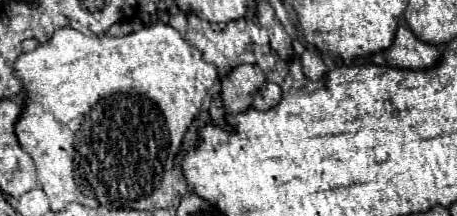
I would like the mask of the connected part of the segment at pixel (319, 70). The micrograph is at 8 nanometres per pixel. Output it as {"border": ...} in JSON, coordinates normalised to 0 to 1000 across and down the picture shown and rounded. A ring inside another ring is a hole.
{"border":[[[667,227],[667,236],[654,255],[654,292],[659,292],[659,310],[663,310],[667,356],[681,366],[681,375],[698,375],[698,366],[716,338],[716,310],[711,310],[711,292],[707,292],[707,273],[702,273],[702,245],[694,245],[694,236]]]}

